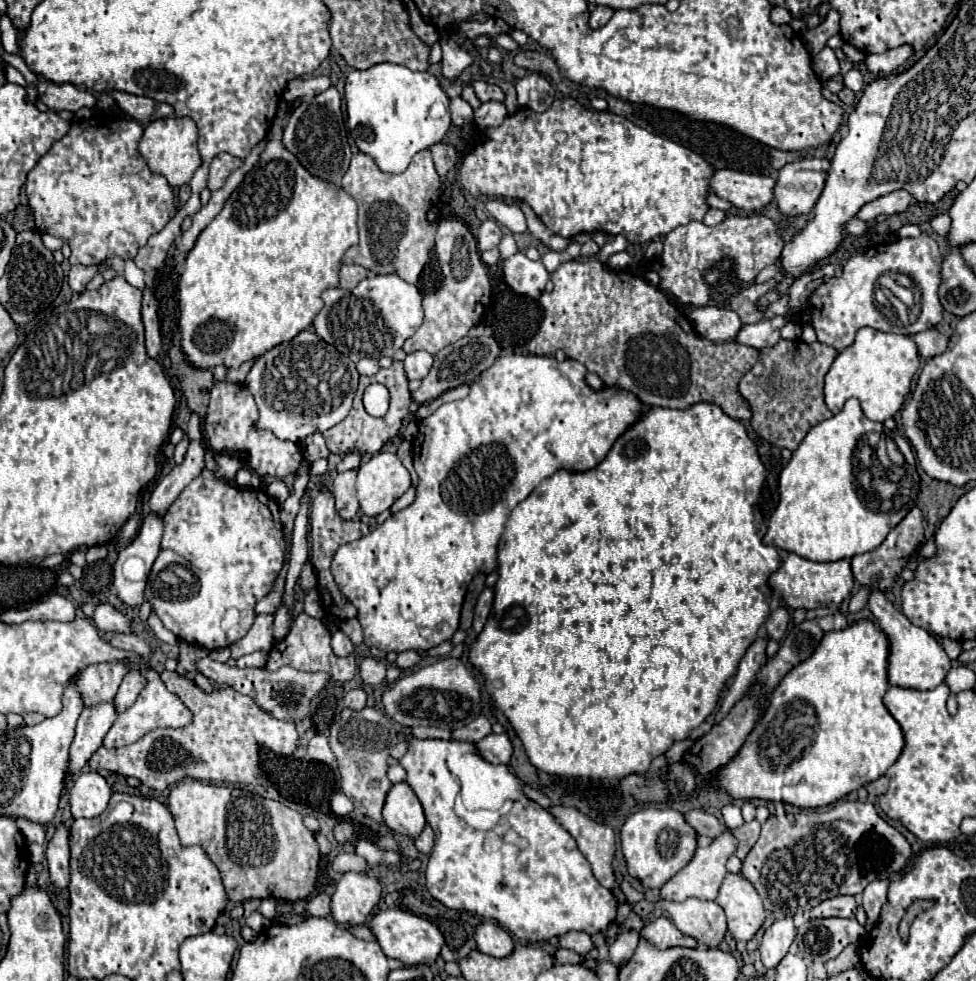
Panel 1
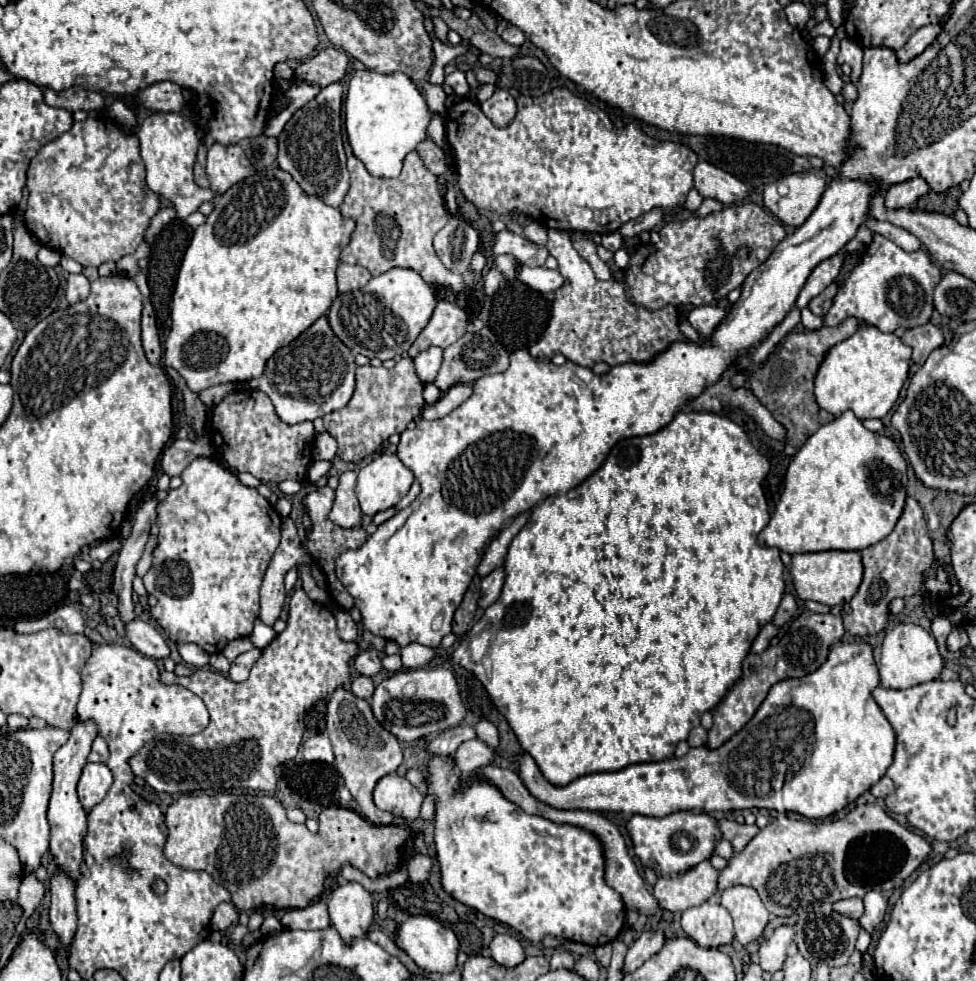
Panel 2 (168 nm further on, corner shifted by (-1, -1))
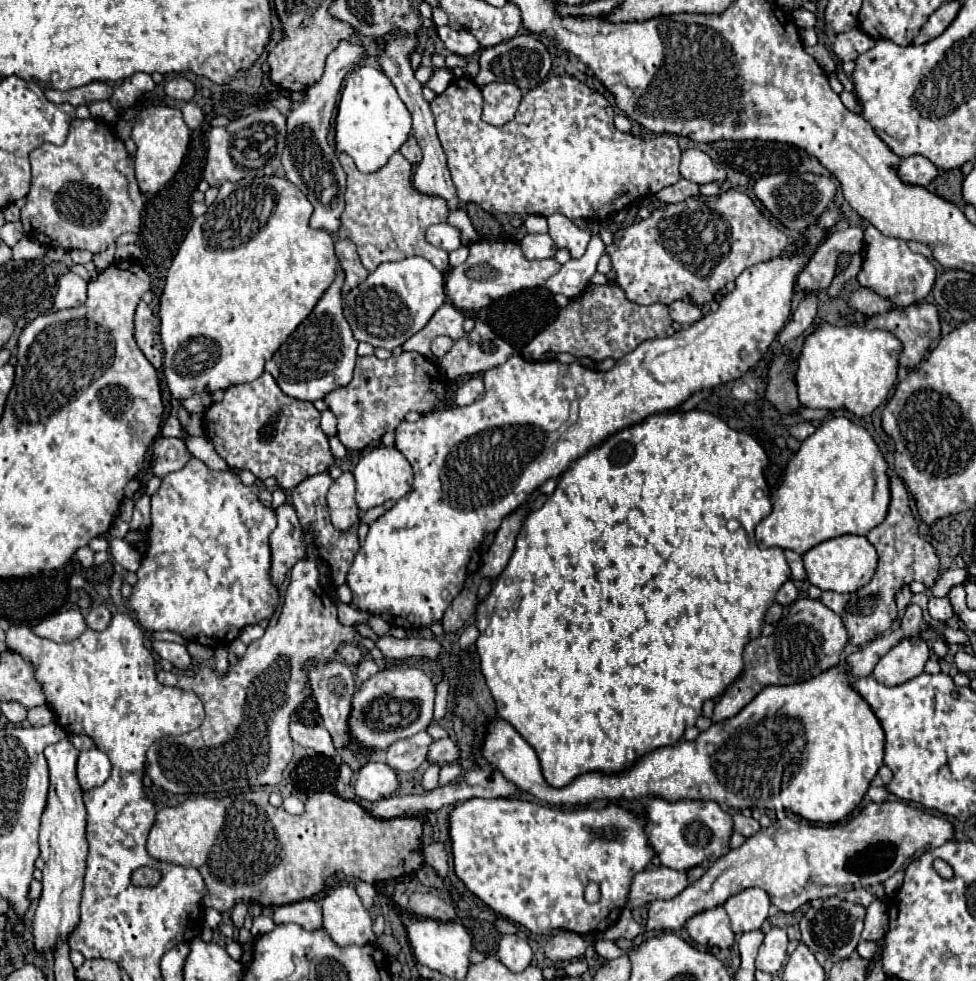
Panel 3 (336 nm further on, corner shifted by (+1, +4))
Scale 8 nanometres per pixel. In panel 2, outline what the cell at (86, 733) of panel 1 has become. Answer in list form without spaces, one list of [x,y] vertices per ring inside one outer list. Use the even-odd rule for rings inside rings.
[[[93,720],[77,722],[71,728],[69,742],[65,746],[61,746],[53,758],[55,780],[53,780],[53,794],[51,794],[49,812],[47,812],[47,818],[51,824],[51,848],[49,850],[55,856],[55,864],[59,868],[65,868],[73,880],[77,880],[77,876],[79,876],[79,864],[83,858],[83,834],[85,834],[85,826],[87,826],[87,812],[81,808],[75,788],[77,788],[77,780],[81,776],[81,770],[87,764],[91,744],[97,736],[99,736],[99,730]]]

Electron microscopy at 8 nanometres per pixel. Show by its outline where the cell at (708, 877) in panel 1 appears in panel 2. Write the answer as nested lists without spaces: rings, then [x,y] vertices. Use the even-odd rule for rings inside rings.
[[[705,860],[675,878],[659,878],[653,886],[653,896],[661,908],[681,914],[691,906],[701,906],[711,900],[717,894],[717,878],[719,870]]]

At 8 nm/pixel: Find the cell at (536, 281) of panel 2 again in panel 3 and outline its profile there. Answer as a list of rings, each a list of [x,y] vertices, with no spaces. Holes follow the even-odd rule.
[[[593,235],[585,255],[581,259],[571,259],[565,265],[561,265],[561,271],[547,281],[547,287],[553,293],[565,295],[567,299],[577,299],[587,289],[589,279],[597,269],[597,261],[603,253],[605,253],[603,241],[597,235]]]

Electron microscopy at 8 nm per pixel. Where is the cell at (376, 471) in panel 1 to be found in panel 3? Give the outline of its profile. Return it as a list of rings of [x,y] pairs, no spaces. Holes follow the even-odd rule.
[[[377,447],[361,457],[357,463],[355,471],[355,481],[357,481],[357,495],[355,501],[361,511],[367,511],[371,507],[383,505],[387,499],[401,499],[411,491],[413,485],[413,469],[411,463],[405,459],[405,455],[397,447]]]

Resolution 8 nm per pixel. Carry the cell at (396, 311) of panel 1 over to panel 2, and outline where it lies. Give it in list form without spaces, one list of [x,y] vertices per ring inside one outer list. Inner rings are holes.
[[[393,268],[373,276],[367,286],[355,292],[339,294],[327,312],[327,320],[335,336],[353,352],[367,358],[389,360],[409,350],[421,330],[427,326],[435,310],[435,294],[423,278],[405,268]]]

